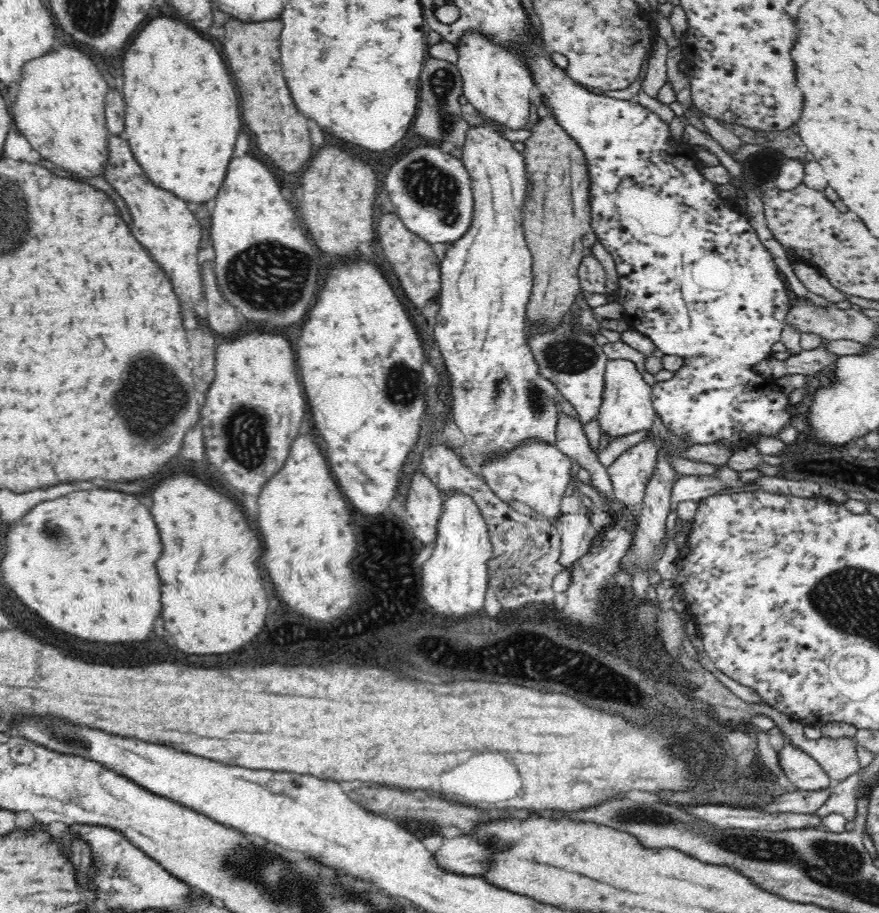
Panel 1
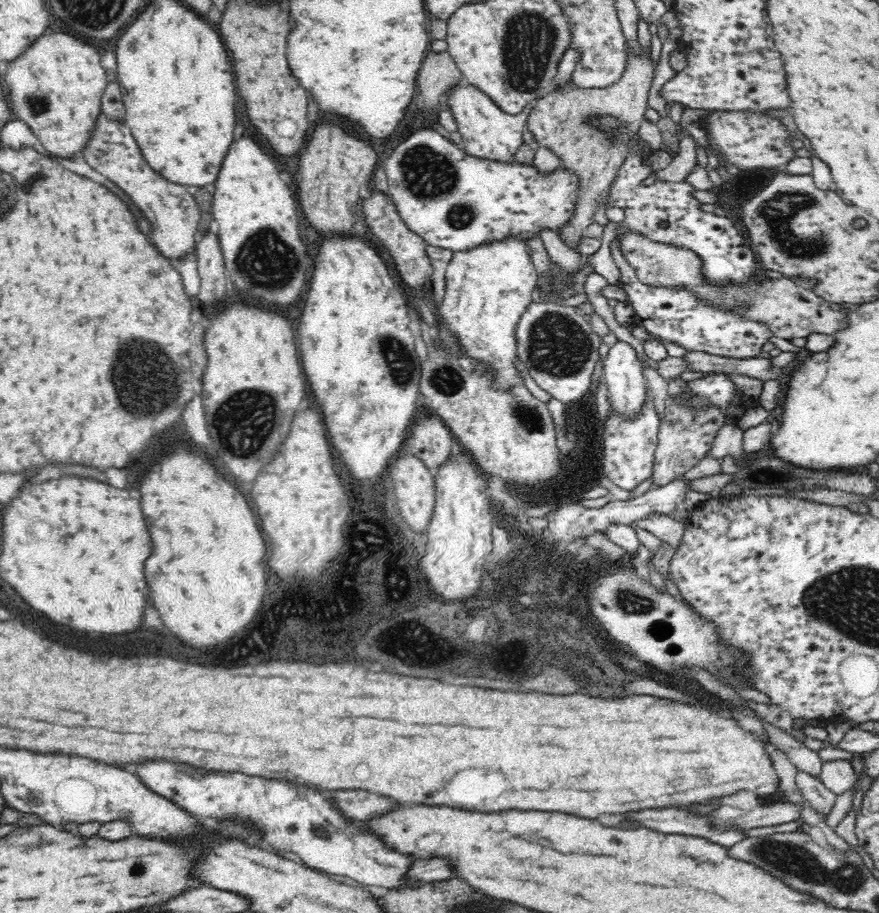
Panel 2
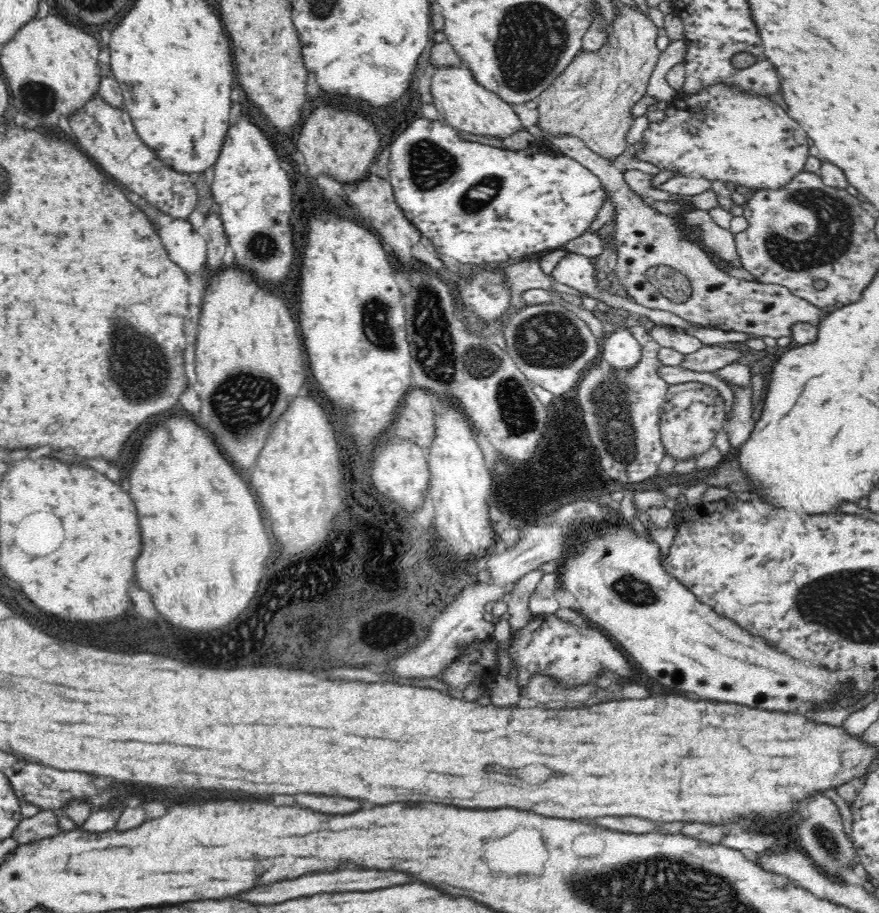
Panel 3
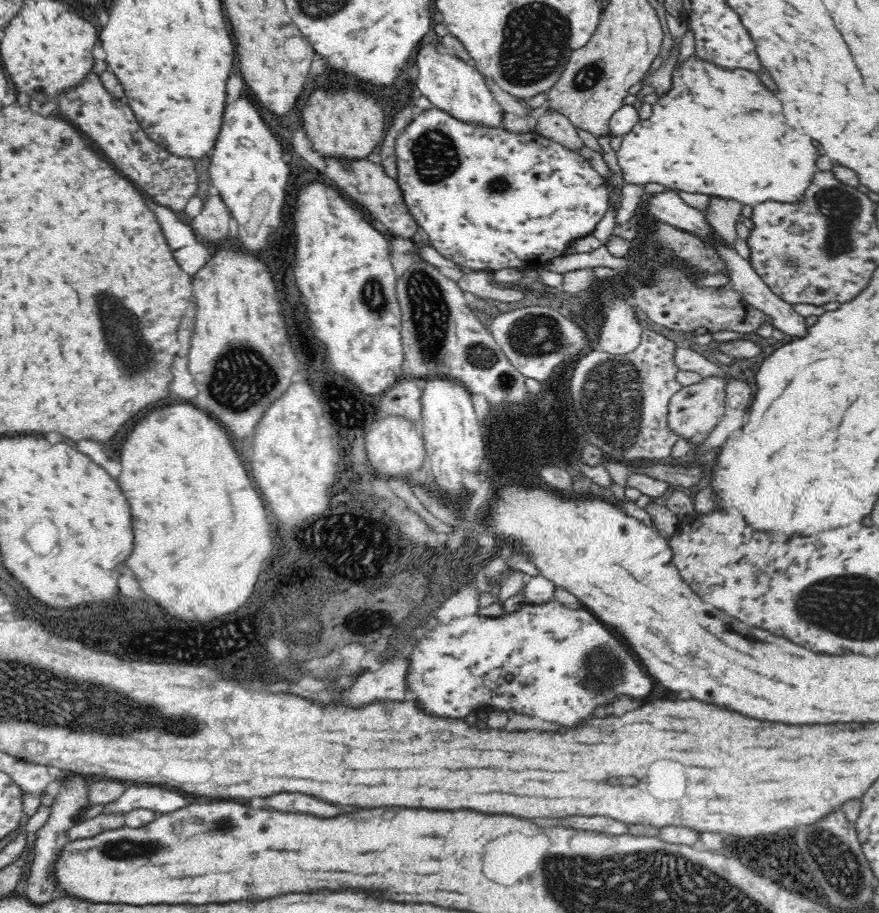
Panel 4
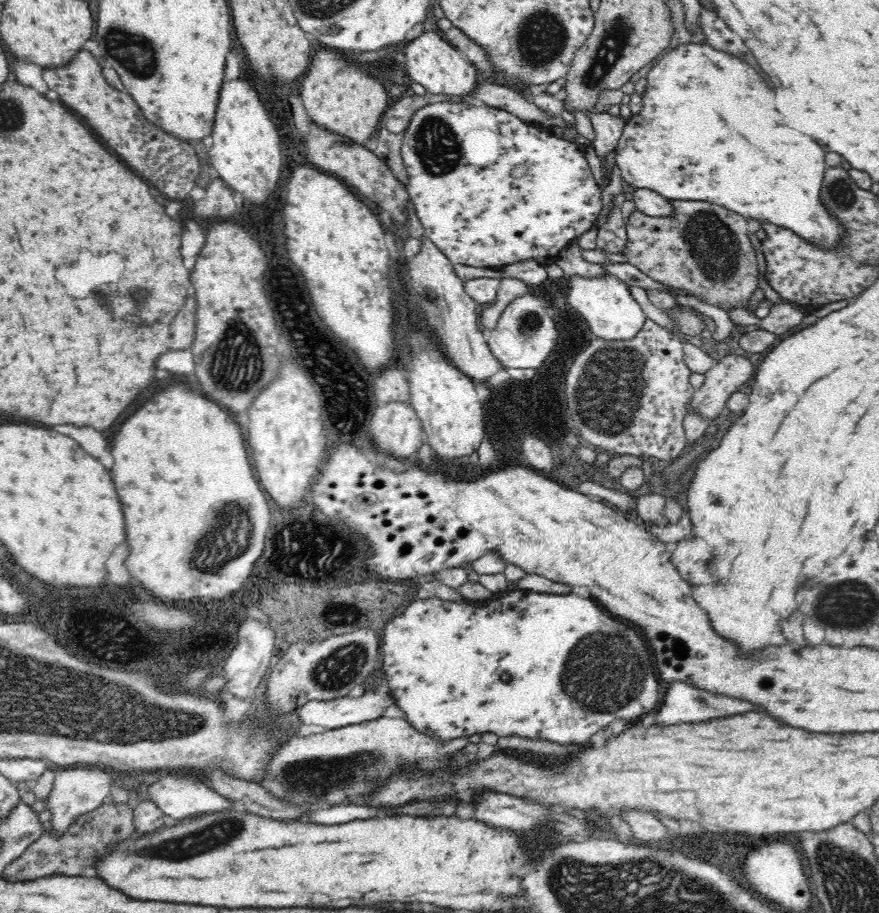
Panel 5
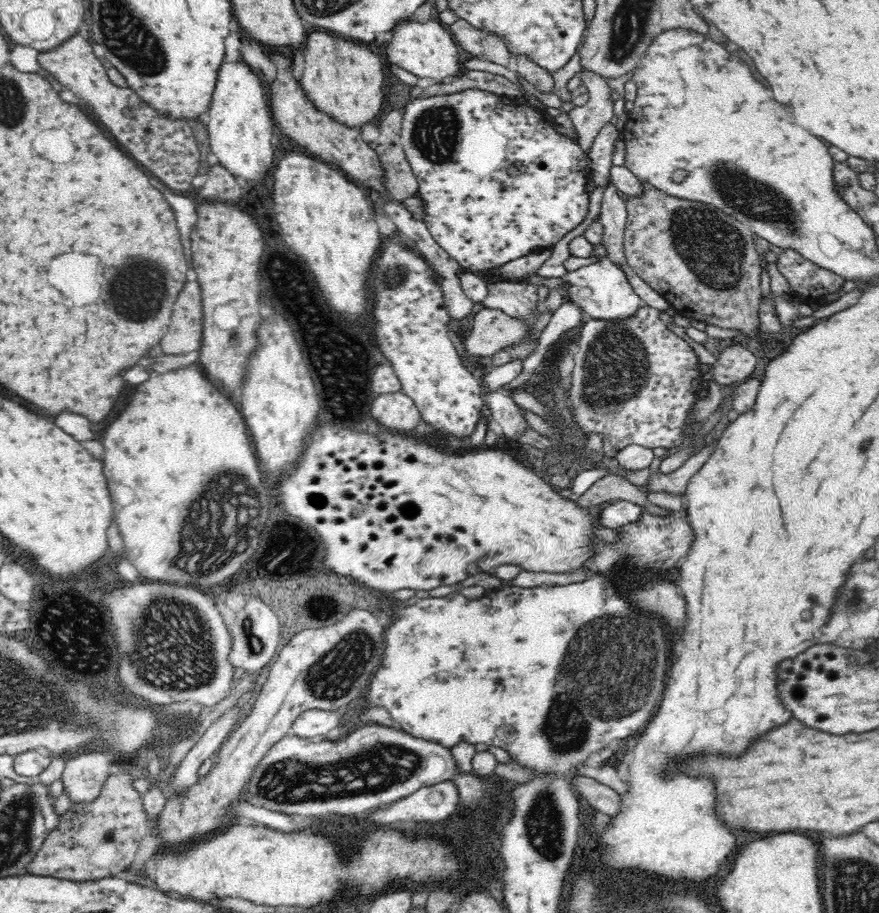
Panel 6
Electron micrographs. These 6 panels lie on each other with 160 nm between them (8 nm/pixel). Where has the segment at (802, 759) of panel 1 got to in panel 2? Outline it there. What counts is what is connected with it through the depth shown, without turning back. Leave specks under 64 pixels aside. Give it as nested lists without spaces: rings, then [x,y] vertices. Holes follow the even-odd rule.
[[[802,770],[796,772],[796,786],[806,803],[820,814],[831,812],[836,795],[818,778]]]

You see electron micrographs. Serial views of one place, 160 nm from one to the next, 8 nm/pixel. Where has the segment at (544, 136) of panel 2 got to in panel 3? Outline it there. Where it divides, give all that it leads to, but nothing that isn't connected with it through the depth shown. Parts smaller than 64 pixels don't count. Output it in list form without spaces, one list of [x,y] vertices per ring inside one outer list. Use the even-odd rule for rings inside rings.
[[[623,5],[620,18],[613,22],[614,32],[609,34],[609,45],[603,45],[596,52],[580,52],[572,62],[561,72],[549,88],[540,94],[536,110],[538,118],[536,125],[551,137],[576,137],[584,142],[586,148],[596,153],[599,157],[616,165],[617,158],[625,154],[630,145],[626,136],[634,123],[634,105],[648,92],[649,80],[654,72],[661,51],[656,47],[656,38],[661,33],[651,20],[644,16],[638,9]]]

